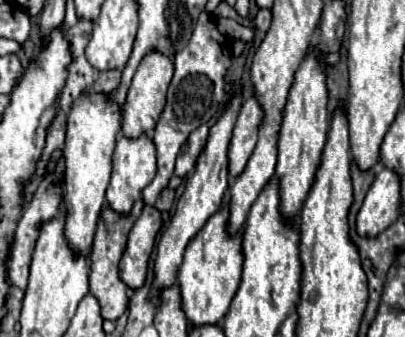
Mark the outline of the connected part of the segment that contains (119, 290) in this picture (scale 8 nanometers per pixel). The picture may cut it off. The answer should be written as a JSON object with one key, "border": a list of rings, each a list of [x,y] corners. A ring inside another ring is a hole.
{"border":[[[137,203],[135,209],[129,213],[129,217],[117,215],[109,207],[105,207],[101,213],[101,225],[97,225],[93,251],[91,251],[91,267],[89,267],[89,291],[97,297],[97,301],[101,305],[101,317],[109,319],[109,321],[119,319],[123,315],[123,311],[127,309],[127,295],[125,295],[127,285],[119,277],[119,261],[121,261],[121,255],[127,245],[127,233],[131,231],[137,215],[141,213],[141,207],[143,207],[143,203]]]}

